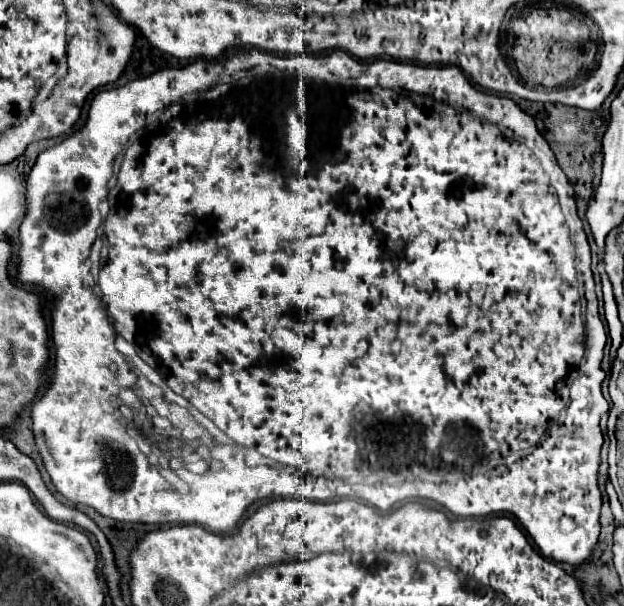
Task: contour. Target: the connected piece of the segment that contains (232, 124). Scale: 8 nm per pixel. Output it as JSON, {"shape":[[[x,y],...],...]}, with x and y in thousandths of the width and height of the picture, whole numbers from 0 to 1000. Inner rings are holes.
{"shape":[[[402,79],[402,81],[399,81],[399,83],[394,83],[394,81],[385,81],[385,83],[381,83],[381,84],[377,84],[377,86],[375,86],[375,87],[373,87],[373,89],[370,89],[370,91],[369,91],[369,92],[367,92],[367,94],[365,94],[365,96],[362,96],[362,97],[361,97],[361,99],[359,99],[359,101],[357,101],[357,102],[353,102],[353,104],[348,104],[348,106],[346,106],[346,99],[327,99],[327,96],[321,96],[321,99],[314,99],[314,102],[308,102],[308,106],[301,106],[301,109],[295,109],[295,112],[266,112],[266,116],[256,116],[256,119],[247,119],[247,122],[240,122],[240,125],[234,125],[234,129],[221,129],[221,132],[212,132],[212,135],[205,135],[205,139],[202,139],[202,142],[192,142],[192,145],[179,145],[179,149],[167,149],[167,152],[170,152],[170,155],[173,155],[173,162],[170,162],[170,158],[167,158],[167,162],[163,162],[163,155],[167,155],[167,152],[160,152],[160,155],[154,155],[154,158],[151,158],[151,165],[147,165],[147,172],[144,172],[144,182],[141,182],[141,195],[138,195],[138,201],[135,201],[135,205],[131,205],[131,208],[128,208],[128,211],[125,211],[125,215],[119,215],[119,218],[115,218],[115,219],[114,219],[114,221],[112,221],[112,223],[109,223],[109,224],[106,224],[106,228],[103,228],[103,231],[99,231],[99,234],[93,234],[93,238],[90,238],[90,241],[83,241],[83,244],[77,244],[77,248],[71,248],[71,251],[64,251],[64,254],[61,254],[61,264],[58,264],[58,271],[54,271],[54,274],[51,274],[51,284],[48,284],[48,290],[43,290],[43,307],[42,307],[42,327],[43,327],[43,351],[42,351],[42,360],[38,360],[38,366],[35,366],[35,370],[34,370],[34,373],[32,373],[32,409],[29,409],[29,442],[26,442],[26,459],[29,459],[29,462],[32,462],[32,465],[35,465],[35,469],[45,469],[45,472],[61,472],[61,475],[64,475],[64,479],[74,479],[74,488],[77,488],[77,492],[80,492],[80,521],[83,521],[83,564],[87,564],[87,574],[90,574],[90,594],[87,594],[87,607],[83,607],[83,620],[80,620],[80,634],[77,634],[77,637],[74,637],[74,644],[71,644],[71,650],[67,650],[67,653],[64,653],[64,657],[58,657],[58,660],[54,660],[54,663],[51,663],[51,680],[48,680],[48,690],[51,690],[51,713],[54,713],[54,726],[58,726],[58,736],[61,736],[61,746],[64,746],[64,752],[67,752],[67,756],[71,756],[71,769],[74,769],[74,776],[77,776],[77,782],[80,782],[80,789],[83,789],[83,795],[87,795],[87,802],[90,802],[90,809],[93,809],[93,812],[96,812],[96,815],[99,815],[99,818],[106,818],[106,822],[109,822],[109,825],[112,825],[112,828],[119,828],[119,832],[138,832],[138,835],[147,835],[147,838],[151,838],[151,842],[157,842],[157,845],[160,845],[160,848],[163,848],[163,851],[173,851],[173,855],[179,855],[179,858],[192,858],[192,861],[228,861],[228,865],[317,865],[317,868],[324,868],[324,871],[330,871],[330,875],[337,875],[337,878],[365,878],[365,875],[369,875],[369,871],[375,871],[375,868],[378,868],[378,861],[381,861],[381,858],[385,858],[385,855],[388,855],[388,848],[391,848],[391,842],[394,842],[394,838],[397,838],[397,835],[401,835],[401,832],[404,832],[404,828],[410,828],[410,825],[439,825],[439,822],[481,822],[481,818],[484,818],[484,822],[490,822],[490,825],[503,825],[503,828],[522,828],[522,825],[538,825],[538,822],[577,822],[577,825],[583,825],[583,828],[590,828],[590,832],[593,832],[593,835],[599,835],[599,838],[606,838],[606,842],[609,842],[609,845],[622,845],[622,842],[625,842],[625,838],[628,838],[628,835],[631,835],[631,832],[635,832],[635,828],[647,828],[647,825],[696,825],[696,828],[702,828],[702,832],[708,832],[708,835],[715,835],[715,838],[718,838],[718,842],[721,842],[721,845],[724,845],[724,848],[728,848],[728,851],[740,851],[740,855],[753,855],[753,851],[779,851],[779,848],[795,848],[795,845],[817,845],[817,848],[824,848],[824,851],[827,851],[827,855],[830,855],[830,858],[833,858],[833,861],[837,861],[837,865],[840,865],[840,871],[843,871],[843,875],[846,875],[846,878],[849,878],[849,884],[853,884],[853,888],[856,888],[856,894],[859,894],[859,901],[862,901],[862,908],[865,908],[865,911],[869,911],[869,914],[872,914],[872,917],[875,917],[875,921],[881,921],[881,924],[891,924],[891,927],[910,927],[910,931],[920,931],[920,934],[926,934],[926,931],[933,931],[933,927],[936,927],[936,924],[939,924],[939,921],[942,921],[942,917],[946,917],[946,911],[949,911],[949,904],[952,904],[952,898],[955,898],[955,891],[958,891],[958,881],[962,881],[962,865],[958,865],[958,851],[962,851],[962,832],[965,832],[965,818],[962,818],[962,809],[958,809],[958,762],[962,762],[962,736],[965,736],[965,729],[968,729],[968,726],[965,726],[965,710],[962,710],[962,686],[965,686],[965,683],[968,683],[968,680],[974,680],[974,663],[971,663],[971,657],[968,657],[968,653],[965,653],[965,644],[962,644],[962,637],[965,637],[965,627],[968,627],[968,625],[970,625],[970,614],[965,614],[965,607],[962,607],[962,591],[966,591],[966,578],[968,578],[968,573],[970,573],[970,568],[971,568],[971,561],[973,561],[973,554],[971,554],[971,546],[970,546],[970,540],[968,540],[968,536],[966,536],[966,533],[965,533],[965,530],[963,530],[963,526],[962,526],[962,521],[960,521],[960,515],[958,515],[958,492],[957,492],[957,487],[955,487],[955,482],[954,482],[954,464],[952,464],[952,457],[950,457],[950,450],[949,450],[949,447],[947,447],[947,411],[946,411],[946,404],[944,404],[944,401],[942,401],[942,394],[941,394],[941,388],[939,388],[939,384],[938,384],[938,381],[936,381],[936,373],[933,373],[933,363],[929,363],[929,360],[926,360],[926,353],[923,353],[923,327],[920,327],[920,307],[917,307],[917,304],[913,304],[913,297],[910,297],[910,294],[907,294],[907,290],[904,290],[904,284],[901,284],[901,281],[897,281],[897,271],[894,271],[894,264],[891,264],[891,257],[888,257],[888,251],[885,251],[885,244],[881,244],[881,241],[878,241],[878,234],[875,234],[875,231],[872,231],[872,224],[869,224],[869,221],[865,221],[865,218],[862,218],[862,211],[859,211],[859,205],[856,205],[856,195],[853,195],[853,191],[846,191],[846,188],[843,188],[843,185],[840,185],[840,182],[833,182],[833,175],[830,175],[830,172],[827,172],[827,168],[821,168],[821,165],[817,165],[817,162],[811,162],[811,158],[795,158],[795,155],[785,155],[785,152],[772,152],[772,149],[763,149],[763,145],[760,145],[760,139],[753,139],[753,132],[750,132],[750,129],[747,129],[747,125],[744,125],[744,122],[740,122],[740,119],[737,119],[737,112],[731,112],[731,109],[712,109],[712,112],[696,112],[696,109],[670,109],[670,106],[657,106],[657,102],[631,102],[631,99],[599,99],[599,102],[577,102],[577,99],[571,99],[571,96],[564,96],[564,92],[561,92],[561,89],[554,89],[554,86],[545,86],[545,83],[532,83],[532,86],[529,86],[529,89],[519,89],[519,92],[436,92],[436,89],[426,89],[426,86],[413,86],[413,84],[415,84],[415,83],[412,83],[412,81],[409,81],[409,79]],[[354,122],[359,122],[359,135],[361,135],[361,137],[362,137],[362,139],[365,139],[365,149],[362,149],[362,152],[359,152],[359,155],[353,155],[353,158],[349,158],[349,162],[343,162],[343,165],[333,165],[333,168],[324,168],[324,178],[327,178],[327,175],[330,175],[330,178],[333,178],[333,182],[321,182],[321,172],[304,172],[304,175],[301,175],[301,178],[298,178],[298,175],[292,175],[292,182],[288,182],[288,185],[285,185],[285,188],[279,188],[279,191],[276,191],[276,195],[272,195],[272,198],[276,198],[276,211],[263,211],[263,208],[266,208],[266,201],[260,201],[260,205],[256,205],[256,208],[253,208],[253,211],[247,211],[247,215],[240,215],[240,218],[237,218],[237,221],[231,221],[231,224],[228,224],[228,228],[221,228],[221,231],[215,231],[215,234],[212,234],[212,238],[208,238],[208,241],[205,241],[205,244],[202,244],[202,251],[199,251],[199,238],[202,238],[202,231],[205,231],[205,224],[208,224],[208,221],[212,221],[212,218],[218,218],[218,211],[224,211],[224,208],[231,208],[231,201],[234,201],[234,191],[237,191],[237,188],[240,188],[240,185],[250,185],[250,182],[256,182],[256,178],[263,178],[263,175],[269,175],[269,172],[277,172],[277,170],[279,170],[279,168],[282,168],[282,165],[284,165],[284,168],[287,168],[287,167],[290,167],[290,165],[292,165],[292,160],[293,160],[293,158],[298,158],[298,155],[308,155],[308,152],[321,152],[321,149],[333,149],[333,145],[337,145],[337,142],[340,142],[340,139],[343,139],[343,135],[346,135],[346,132],[349,132],[349,125],[353,125],[353,130],[351,130],[351,132],[349,132],[349,134],[348,134],[348,137],[349,137],[349,135],[351,135],[351,134],[354,134],[354,130],[356,130],[356,127],[354,127]],[[197,251],[199,251],[199,267],[196,267],[196,274],[192,274],[192,284],[189,284],[189,304],[186,304],[186,307],[183,307],[183,310],[179,310],[179,314],[176,314],[176,320],[173,320],[173,317],[175,317],[175,315],[173,315],[173,310],[171,310],[171,304],[173,304],[173,297],[176,297],[176,290],[179,290],[179,264],[183,264],[183,257],[189,257],[189,256],[192,256],[192,254],[196,254],[196,252],[197,252]],[[929,485],[931,485],[931,488],[936,488],[936,487],[933,487],[933,485],[938,485],[938,490],[941,490],[941,492],[942,492],[942,493],[941,493],[941,497],[942,497],[942,498],[944,498],[944,495],[947,495],[947,493],[950,493],[950,498],[949,498],[949,500],[946,500],[946,502],[944,502],[944,503],[942,503],[942,507],[941,507],[941,518],[939,518],[939,520],[941,520],[941,526],[938,526],[938,530],[936,530],[936,526],[934,526],[934,531],[933,531],[933,515],[938,515],[938,510],[936,510],[936,508],[933,508],[933,502],[931,502],[931,500],[929,500]]]}

